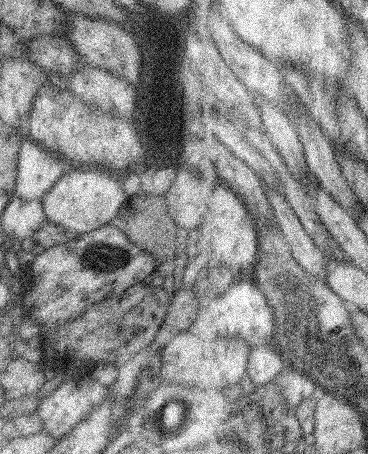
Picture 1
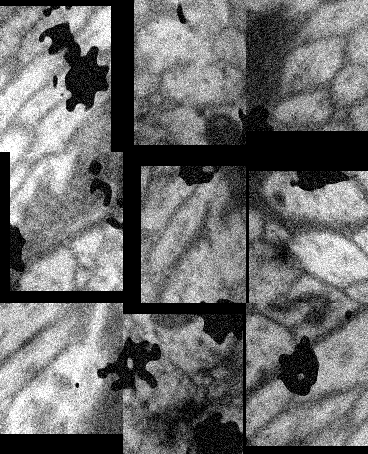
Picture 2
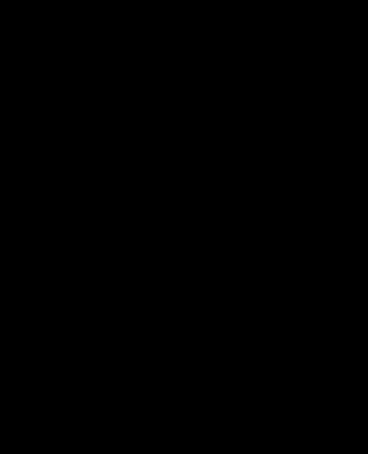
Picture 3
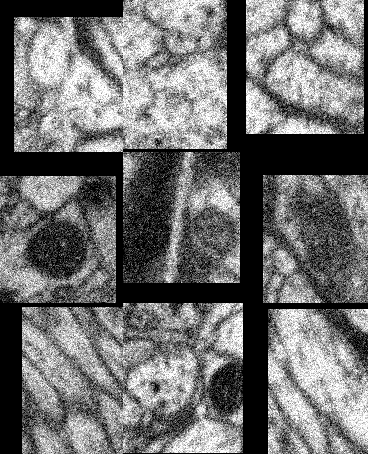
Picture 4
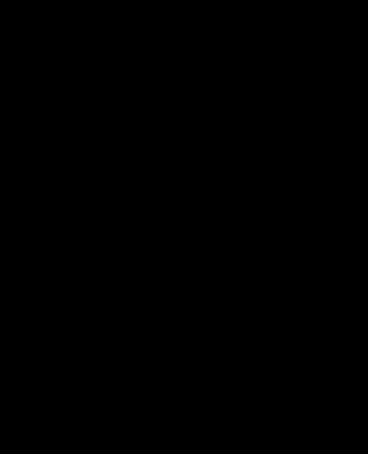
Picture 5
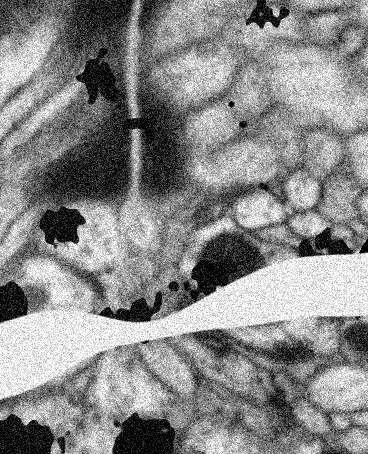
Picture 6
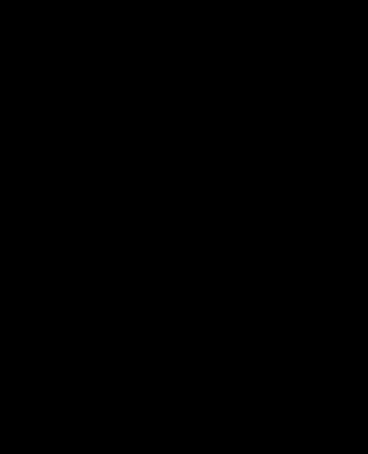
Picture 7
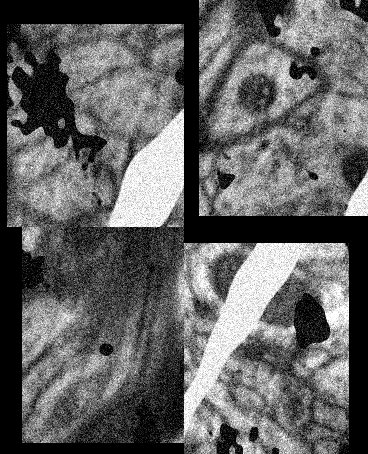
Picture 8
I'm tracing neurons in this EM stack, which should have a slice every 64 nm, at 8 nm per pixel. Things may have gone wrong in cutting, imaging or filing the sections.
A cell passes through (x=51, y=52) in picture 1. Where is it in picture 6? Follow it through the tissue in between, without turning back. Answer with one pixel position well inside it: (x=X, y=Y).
(x=251, y=95)

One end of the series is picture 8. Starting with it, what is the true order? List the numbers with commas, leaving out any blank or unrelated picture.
8, 6, 4, 2, 1

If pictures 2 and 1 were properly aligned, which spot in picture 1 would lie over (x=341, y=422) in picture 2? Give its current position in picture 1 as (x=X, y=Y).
(x=313, y=133)

